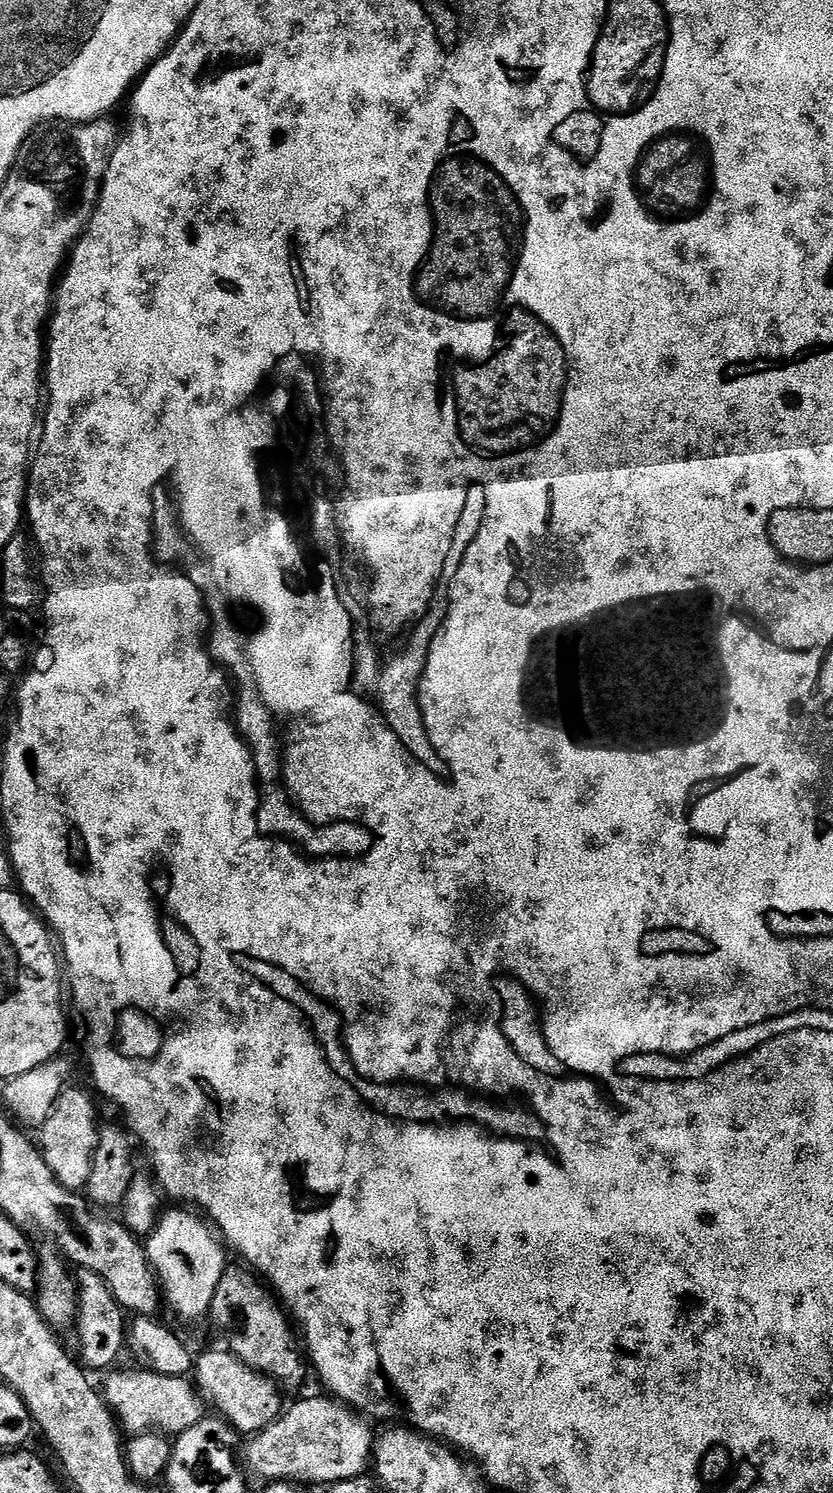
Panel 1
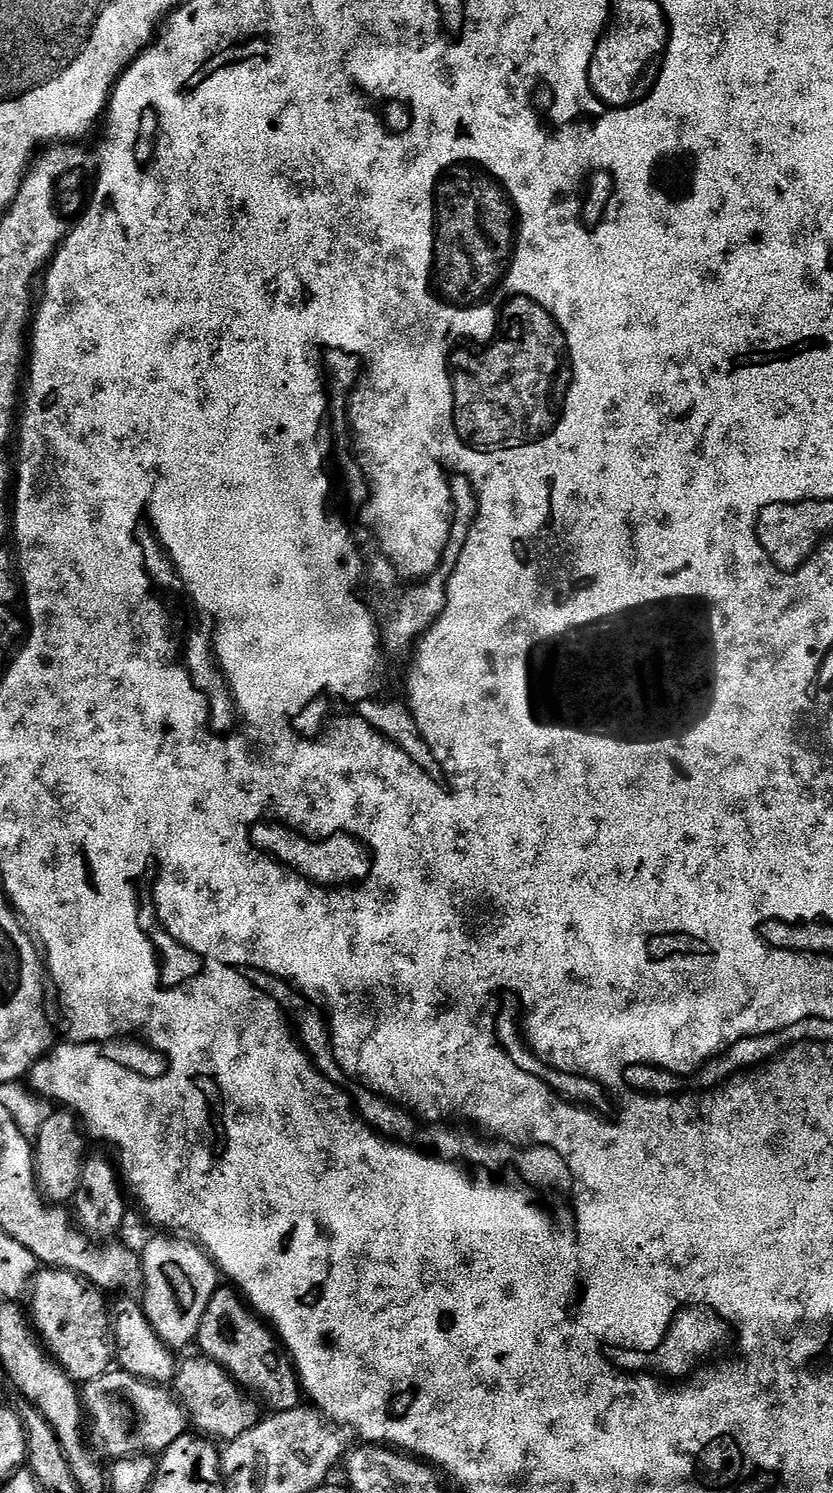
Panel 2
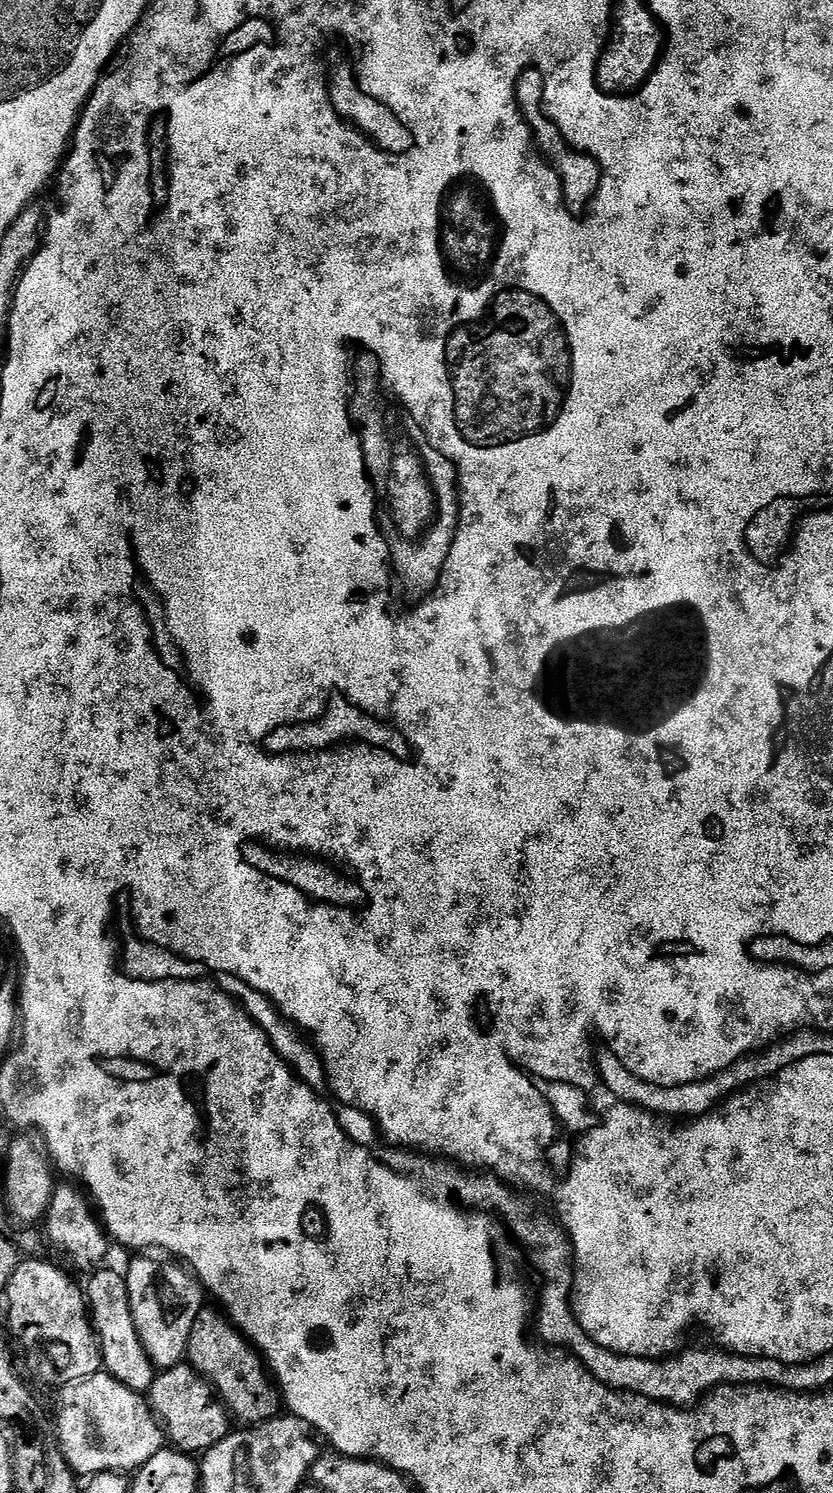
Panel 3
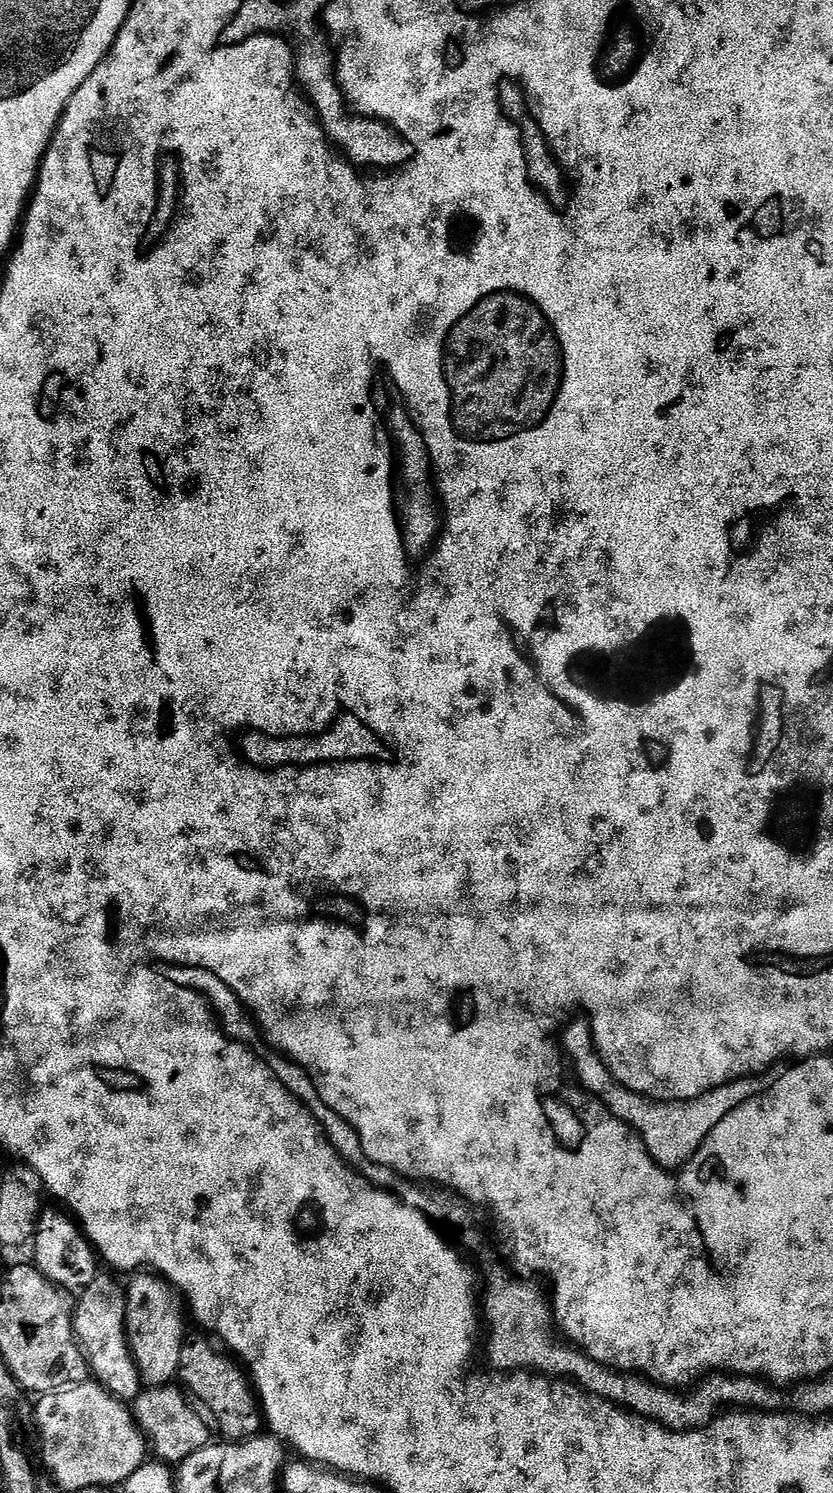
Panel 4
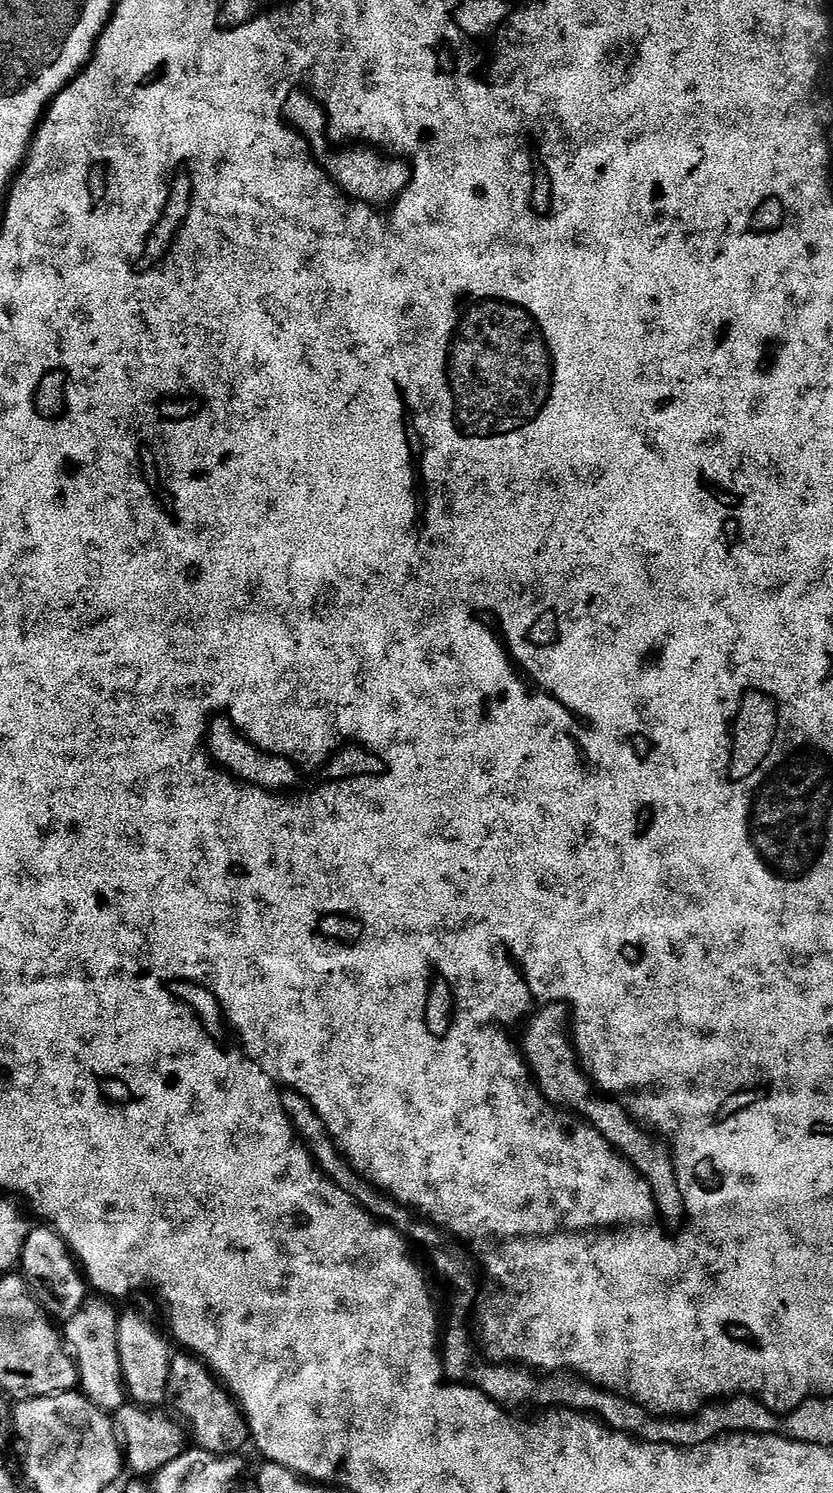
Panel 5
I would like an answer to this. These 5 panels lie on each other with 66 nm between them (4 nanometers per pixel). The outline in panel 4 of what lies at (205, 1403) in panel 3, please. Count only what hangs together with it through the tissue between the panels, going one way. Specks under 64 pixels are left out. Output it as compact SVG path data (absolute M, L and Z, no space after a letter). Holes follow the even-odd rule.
M148 1386L141 1390L136 1400L130 1404L132 1416L136 1419L140 1431L144 1433L151 1455L169 1466L180 1465L186 1458L190 1458L190 1454L198 1454L198 1450L202 1450L210 1443L208 1428L204 1425L205 1417L203 1415L200 1417L188 1405L187 1399L189 1400L189 1397L179 1387Z

